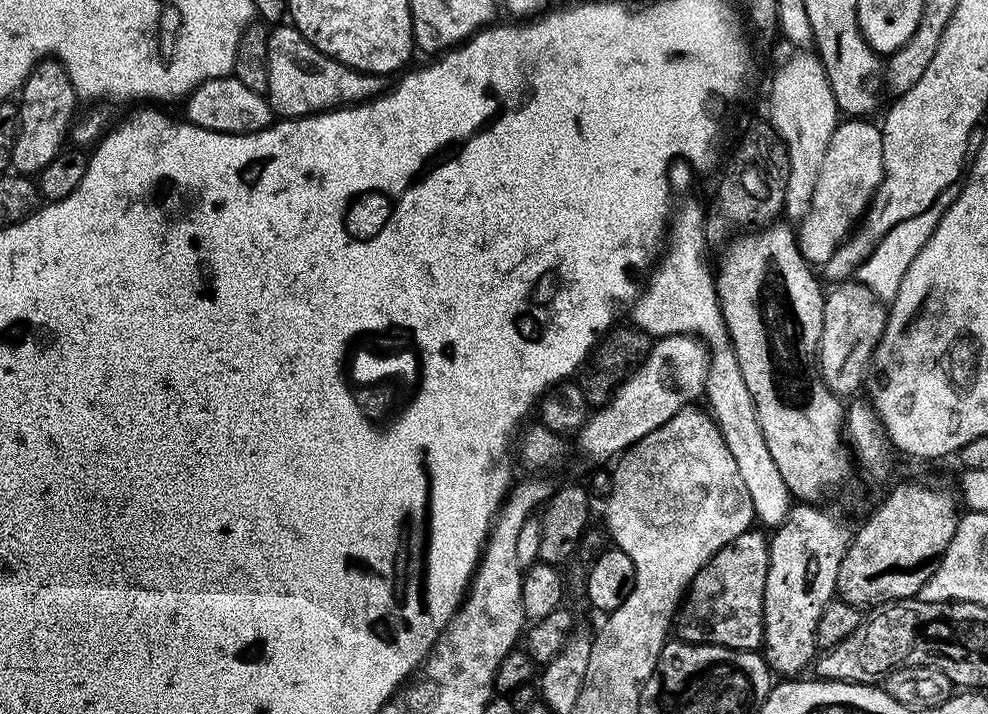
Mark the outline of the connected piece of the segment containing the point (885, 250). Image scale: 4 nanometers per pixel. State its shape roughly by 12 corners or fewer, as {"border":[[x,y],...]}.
{"border":[[952,184],[922,214],[898,222],[858,266],[858,278],[890,302],[910,262],[956,201]]}

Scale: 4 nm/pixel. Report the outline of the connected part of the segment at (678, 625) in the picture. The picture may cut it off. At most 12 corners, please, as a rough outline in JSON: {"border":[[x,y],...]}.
{"border":[[769,537],[726,542],[674,617],[685,644],[764,642]]}

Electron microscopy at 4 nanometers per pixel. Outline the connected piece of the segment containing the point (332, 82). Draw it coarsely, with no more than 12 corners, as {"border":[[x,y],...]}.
{"border":[[295,26],[269,31],[266,99],[295,118],[362,104],[383,75],[318,51]]}

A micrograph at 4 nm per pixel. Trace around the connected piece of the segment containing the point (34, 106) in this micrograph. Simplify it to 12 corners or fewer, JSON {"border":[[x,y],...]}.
{"border":[[59,60],[18,93],[11,167],[38,174],[61,155],[78,97]]}

